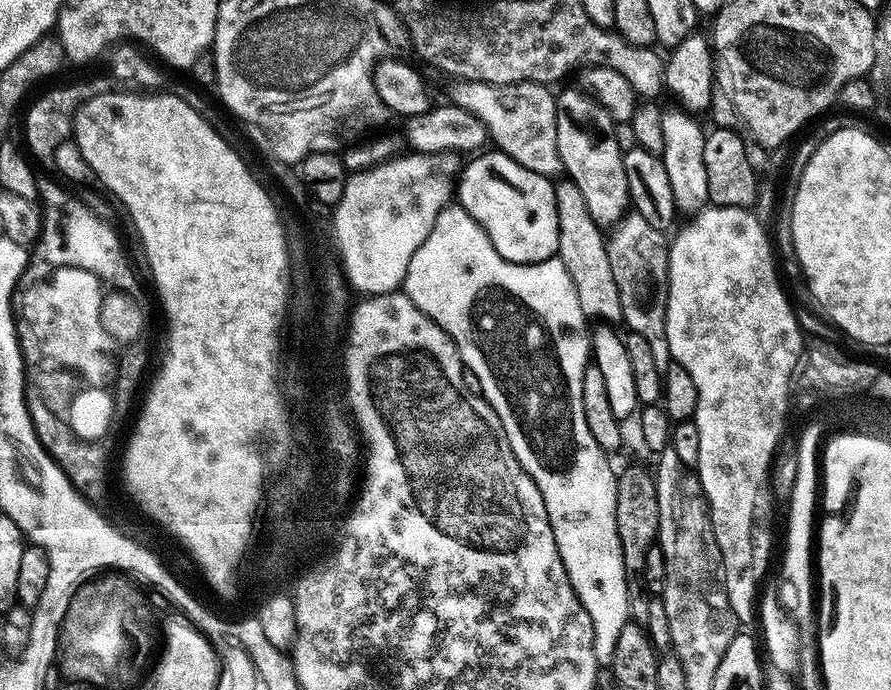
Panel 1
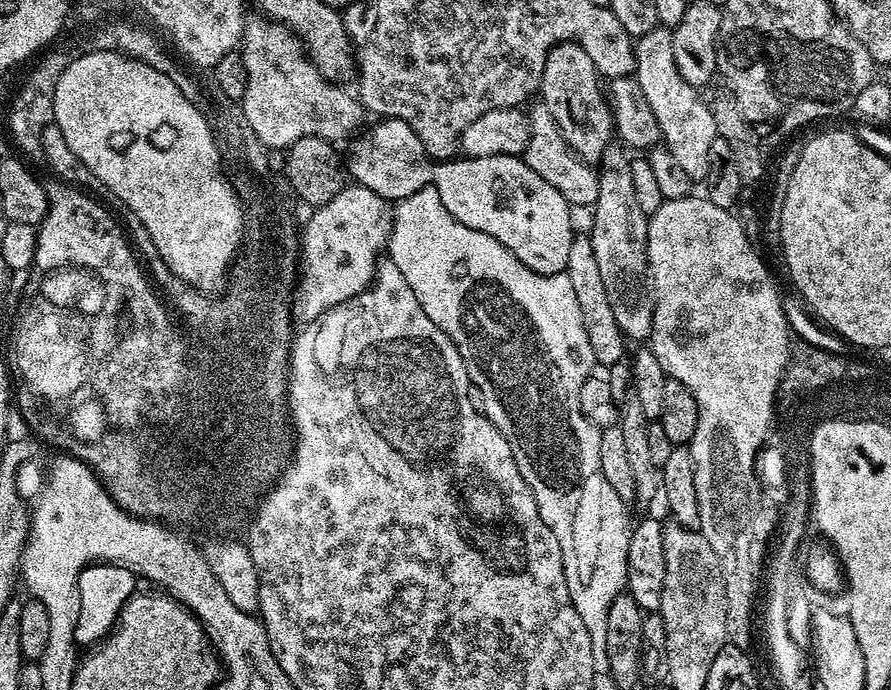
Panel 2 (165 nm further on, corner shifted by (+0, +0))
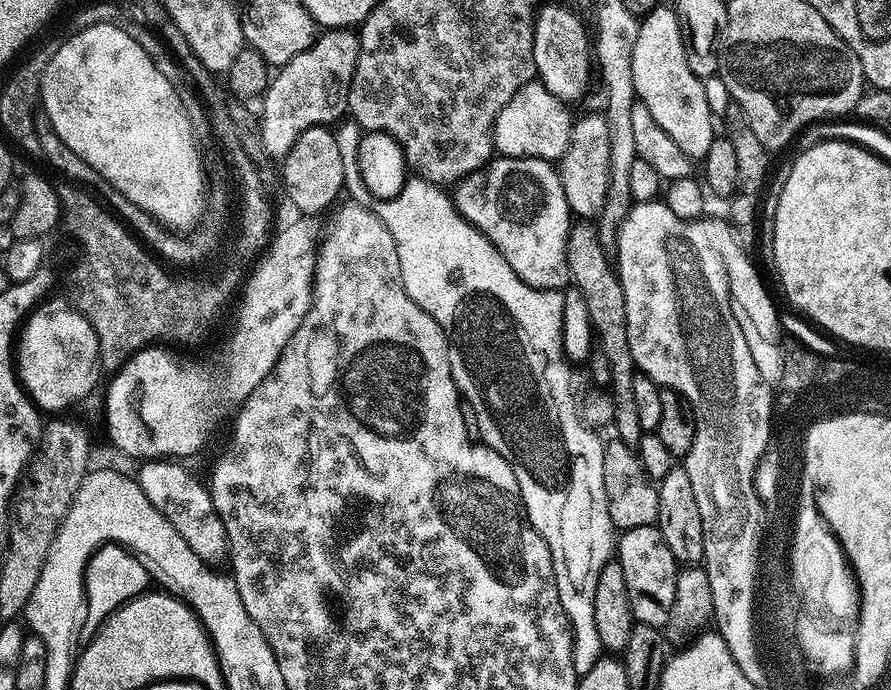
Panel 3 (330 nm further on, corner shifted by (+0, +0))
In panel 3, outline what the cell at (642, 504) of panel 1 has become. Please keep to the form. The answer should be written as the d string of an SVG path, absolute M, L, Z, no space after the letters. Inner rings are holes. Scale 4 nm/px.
M580 218L568 229L568 241L566 242L566 262L568 263L568 274L571 283L582 294L586 302L589 320L592 323L595 343L598 345L599 355L606 358L610 364L610 399L613 406L612 424L616 428L615 435L622 442L636 446L641 438L640 423L638 422L638 409L634 402L634 374L637 372L634 354L630 354L630 338L626 334L626 298L622 294L620 278L616 274L613 261L604 253L606 247L602 239L602 233L595 223L588 218Z

